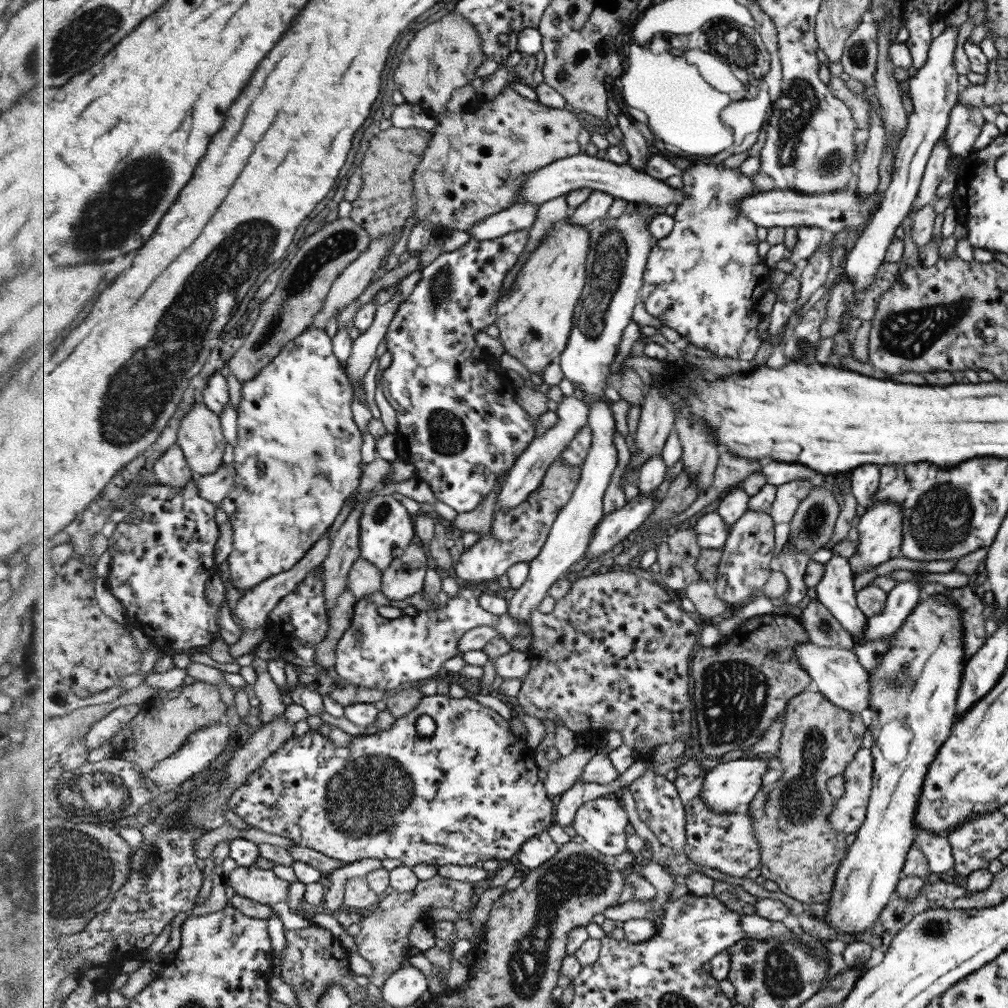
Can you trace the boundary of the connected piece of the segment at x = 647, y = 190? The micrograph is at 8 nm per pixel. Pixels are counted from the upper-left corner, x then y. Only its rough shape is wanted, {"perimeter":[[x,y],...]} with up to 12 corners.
{"perimeter":[[587,153],[534,172],[514,202],[542,206],[584,188],[660,211],[683,189]]}

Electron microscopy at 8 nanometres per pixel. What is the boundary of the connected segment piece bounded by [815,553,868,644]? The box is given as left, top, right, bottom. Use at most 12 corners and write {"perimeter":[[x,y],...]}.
{"perimeter":[[833,553],[818,601],[860,644],[868,618],[857,605],[849,558]]}

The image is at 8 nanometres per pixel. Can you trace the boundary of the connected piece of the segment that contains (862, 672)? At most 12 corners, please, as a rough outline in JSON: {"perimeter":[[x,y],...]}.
{"perimeter":[[804,641],[802,670],[835,705],[870,703],[869,672],[854,649]]}

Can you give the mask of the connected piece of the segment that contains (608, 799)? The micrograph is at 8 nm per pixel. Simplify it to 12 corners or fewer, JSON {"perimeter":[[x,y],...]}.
{"perimeter":[[618,796],[584,804],[575,830],[619,858],[630,816]]}

